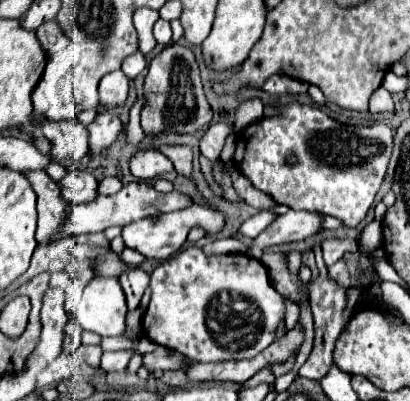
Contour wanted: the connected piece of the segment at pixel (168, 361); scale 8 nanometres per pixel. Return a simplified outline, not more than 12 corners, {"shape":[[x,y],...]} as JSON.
{"shape":[[158,347],[144,355],[148,369],[186,369],[186,357]]}

